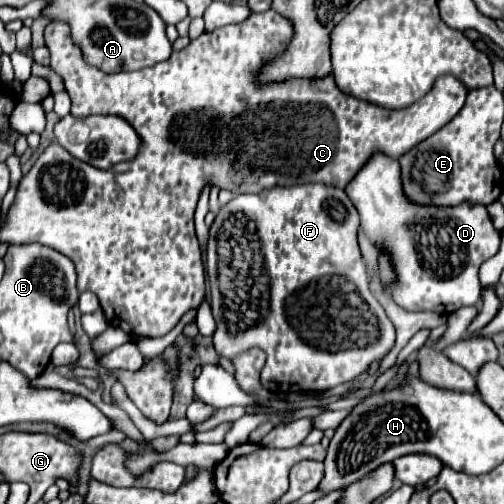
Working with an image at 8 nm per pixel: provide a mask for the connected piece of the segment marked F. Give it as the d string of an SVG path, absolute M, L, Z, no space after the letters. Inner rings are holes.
M307 183L307 185L293 185L293 187L271 187L265 189L259 195L253 193L245 193L245 195L237 195L233 201L227 203L227 213L225 215L233 215L235 211L245 213L251 221L255 221L257 225L257 235L261 239L261 251L263 251L263 259L265 259L265 269L267 269L267 277L269 277L269 287L237 287L235 279L231 277L215 277L211 279L211 309L213 309L213 317L217 321L217 331L213 335L213 345L215 351L219 355L225 355L227 359L235 357L235 353L241 353L245 347L259 347L265 351L267 355L267 363L261 371L261 381L263 387L267 387L269 391L299 391L299 393L311 393L311 391L325 391L331 389L335 385L353 381L355 377L359 377L361 373L365 373L373 361L381 361L395 345L395 327L389 321L387 313L383 311L383 307L379 305L379 301L371 295L369 291L369 277L367 277L367 269L359 251L359 243L357 243L357 231L359 231L359 215L357 209L353 207L351 199L347 197L347 193L343 189L337 187L329 187L323 183Z

